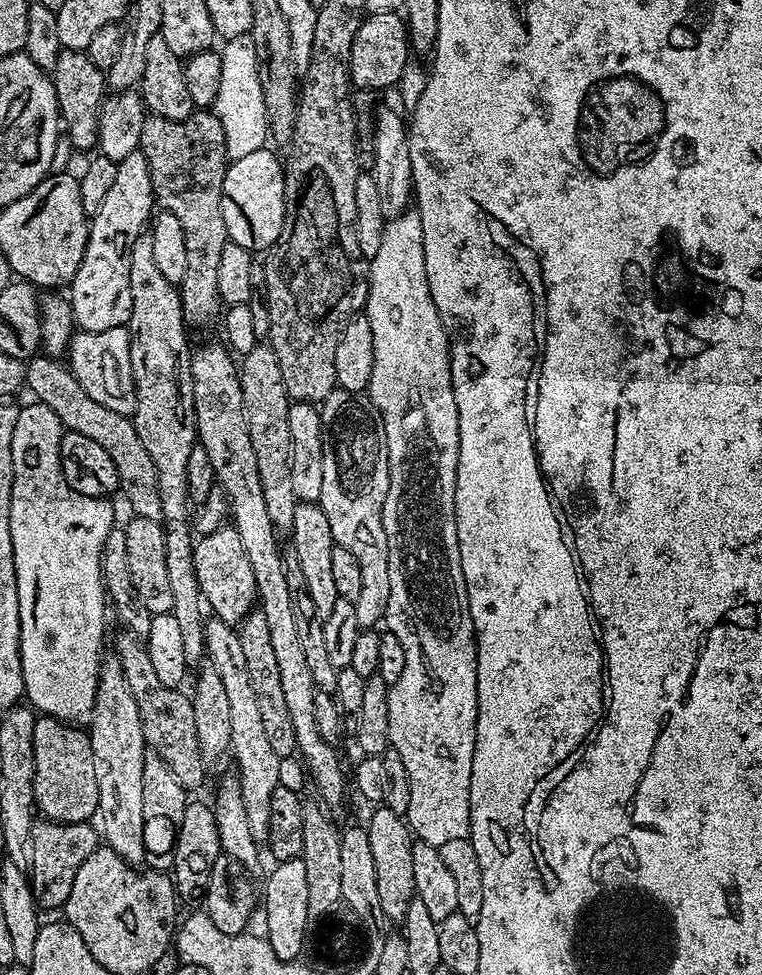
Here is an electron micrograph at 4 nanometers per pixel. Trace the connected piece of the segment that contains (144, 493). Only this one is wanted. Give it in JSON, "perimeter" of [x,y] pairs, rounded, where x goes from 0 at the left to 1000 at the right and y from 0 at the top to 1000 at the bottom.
{"perimeter":[[[50,363],[35,370],[33,374],[35,388],[33,397],[41,401],[51,413],[71,421],[75,425],[80,438],[88,442],[109,445],[134,457],[135,462],[144,467],[150,479],[152,479],[156,504],[161,506],[171,517],[172,526],[177,529],[198,531],[213,535],[211,507],[206,501],[206,483],[202,482],[202,474],[181,447],[180,439],[173,435],[172,428],[155,425],[154,422],[143,421],[139,416],[130,415],[109,400],[102,390],[97,388],[88,374],[60,363]]]}

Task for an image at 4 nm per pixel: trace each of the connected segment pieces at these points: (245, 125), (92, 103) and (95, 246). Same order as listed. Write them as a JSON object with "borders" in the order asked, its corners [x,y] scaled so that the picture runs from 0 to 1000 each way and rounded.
{"borders":[[[[329,36],[314,37],[312,39],[302,39],[301,41],[293,42],[287,54],[291,59],[291,84],[286,87],[286,101],[283,102],[281,111],[286,125],[291,125],[291,137],[297,137],[297,158],[299,159],[301,165],[306,165],[312,162],[323,162],[323,158],[333,158],[333,154],[348,151],[353,147],[352,119],[346,116],[349,113],[349,101],[344,96],[344,84],[339,84],[339,68],[341,65],[339,64],[339,51],[333,51],[333,43],[331,42]]],[[[91,49],[79,52],[71,70],[66,73],[68,87],[73,93],[73,104],[79,110],[79,122],[87,144],[100,152],[125,153],[129,148],[131,117],[139,105],[138,71],[118,64],[114,52],[98,53]]],[[[180,154],[155,166],[155,179],[134,207],[134,215],[119,223],[113,261],[92,292],[94,327],[101,337],[112,341],[161,336],[173,324],[171,310],[171,255],[190,237],[202,221],[202,202],[197,170]]]]}

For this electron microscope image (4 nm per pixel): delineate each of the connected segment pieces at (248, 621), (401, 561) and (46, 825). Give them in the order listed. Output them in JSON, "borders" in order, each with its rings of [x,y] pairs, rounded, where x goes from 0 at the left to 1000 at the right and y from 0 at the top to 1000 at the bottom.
{"borders":[[[[332,626],[325,633],[312,641],[318,668],[323,674],[323,687],[328,687],[328,705],[333,707],[333,716],[339,720],[339,729],[344,735],[344,746],[349,752],[360,773],[388,775],[388,754],[386,739],[381,737],[381,727],[375,725],[375,715],[370,709],[370,694],[365,688],[365,679],[354,658],[354,646],[349,639],[349,630]]],[[[530,216],[525,222],[510,225],[505,229],[501,252],[496,252],[496,261],[491,261],[491,265],[486,269],[480,323],[486,330],[486,338],[491,343],[491,379],[480,402],[487,406],[491,416],[504,429],[507,462],[512,478],[512,503],[507,503],[507,515],[501,519],[501,544],[507,544],[507,560],[512,568],[512,617],[507,617],[503,639],[507,641],[508,647],[514,648],[517,654],[522,654],[522,658],[528,658],[528,667],[533,667],[533,687],[528,687],[528,695],[522,695],[522,699],[513,702],[509,708],[509,723],[512,724],[512,757],[509,761],[517,769],[522,769],[522,777],[528,777],[528,786],[535,795],[538,827],[533,834],[533,840],[537,849],[541,850],[541,856],[547,863],[562,865],[576,871],[596,859],[615,861],[619,851],[617,847],[617,790],[622,786],[622,765],[625,764],[627,679],[625,678],[625,647],[622,638],[617,634],[612,593],[606,593],[606,576],[601,568],[596,503],[601,486],[604,442],[601,441],[601,416],[596,412],[596,396],[593,395],[591,345],[584,341],[583,332],[575,326],[570,306],[564,306],[559,265],[556,264],[556,245],[554,244],[554,224],[550,216]]],[[[49,840],[42,847],[42,881],[39,883],[39,906],[49,928],[54,932],[83,932],[87,921],[92,921],[92,912],[97,909],[97,899],[102,888],[123,876],[133,865],[134,857],[119,844],[83,845],[75,841]]]]}

